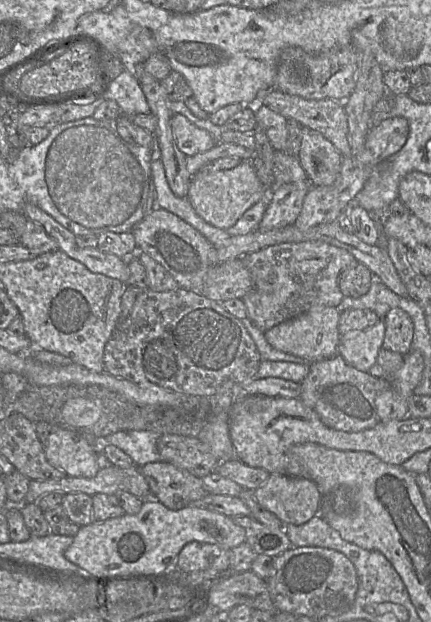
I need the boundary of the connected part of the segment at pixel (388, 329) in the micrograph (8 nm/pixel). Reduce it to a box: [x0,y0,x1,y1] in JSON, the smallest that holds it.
[382,308,414,356]

